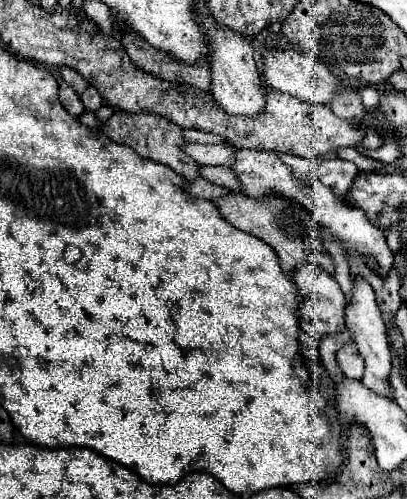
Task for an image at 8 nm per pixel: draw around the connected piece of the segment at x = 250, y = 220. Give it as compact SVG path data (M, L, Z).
M229 191L227 195L219 197L215 201L219 213L223 219L227 219L231 225L235 225L237 229L251 233L255 237L259 237L263 243L267 243L279 257L279 265L283 269L285 275L291 275L295 267L303 265L303 263L313 263L323 267L329 275L333 275L333 259L331 255L323 249L321 239L317 237L317 223L313 223L313 215L309 215L309 211L305 211L305 207L301 207L299 203L295 203L289 197L277 195L277 193L267 193L263 197L247 197L243 193L237 191Z

